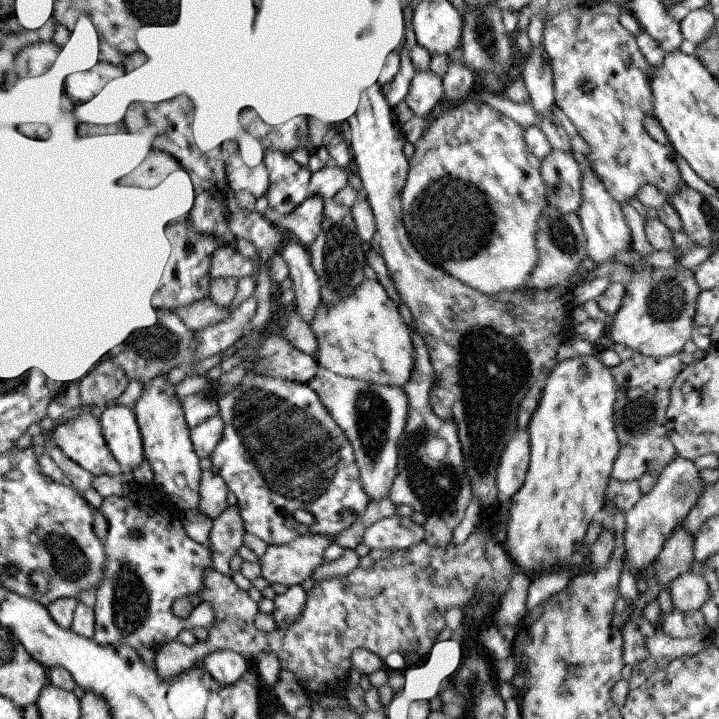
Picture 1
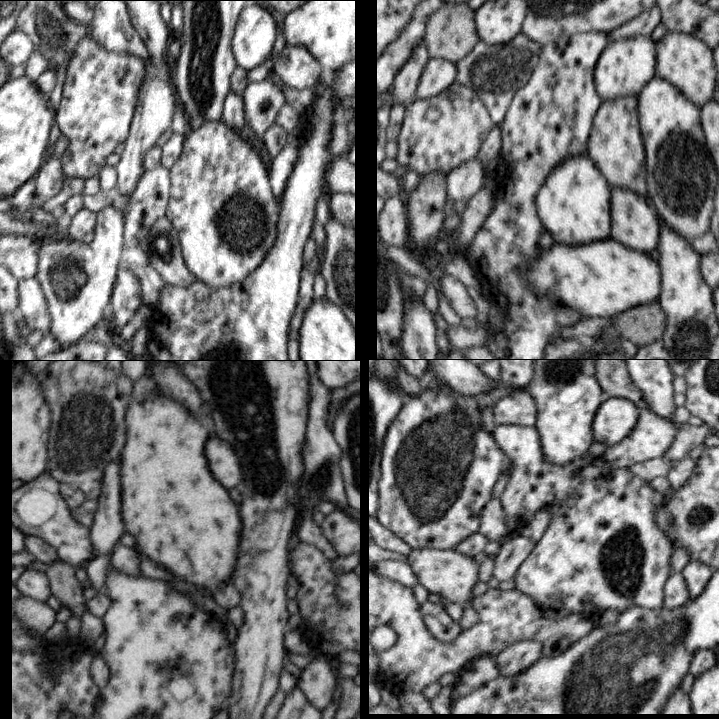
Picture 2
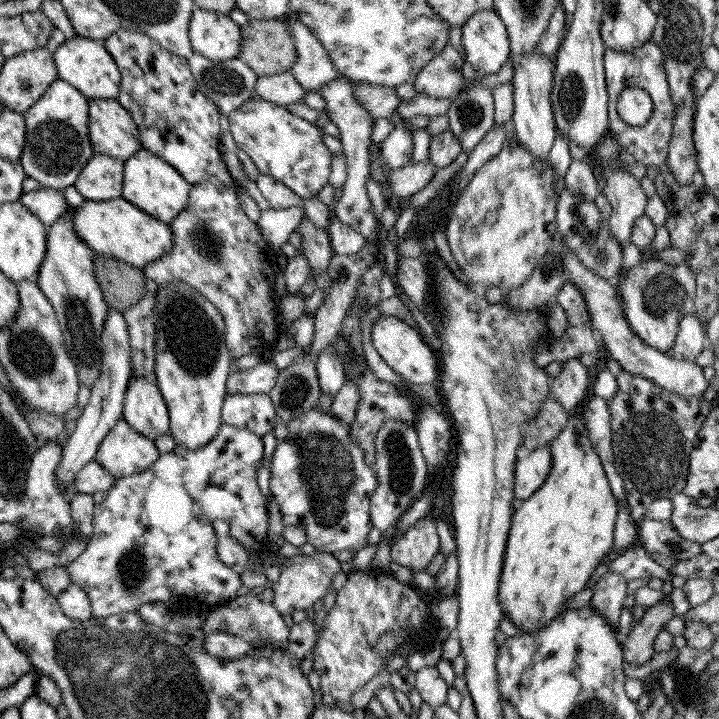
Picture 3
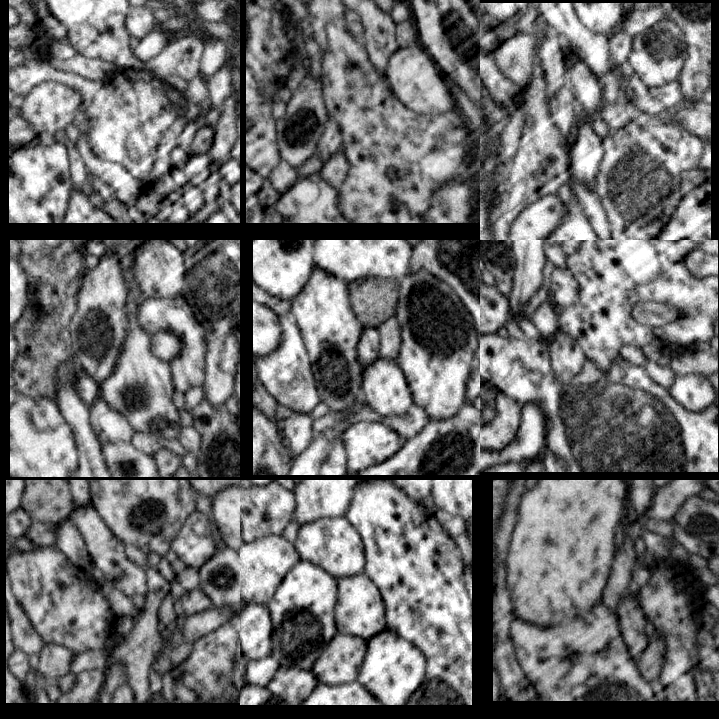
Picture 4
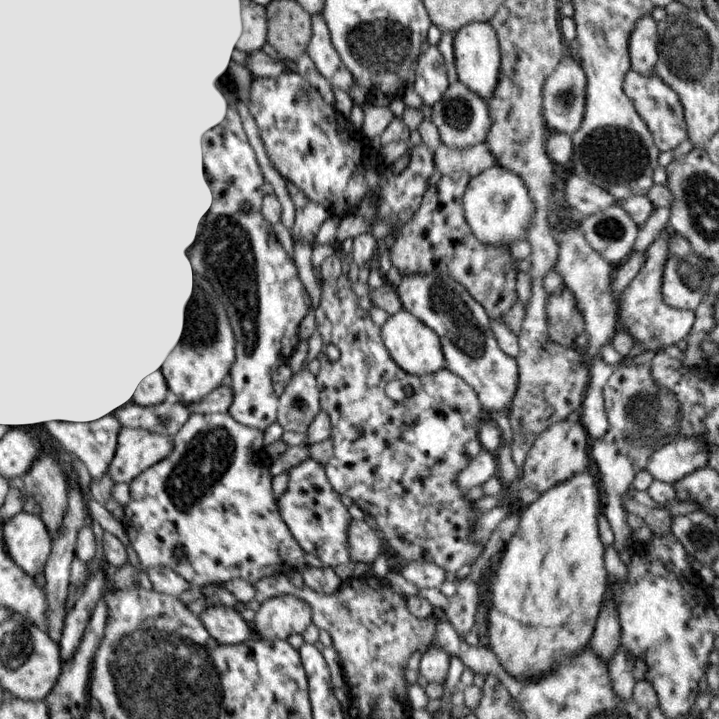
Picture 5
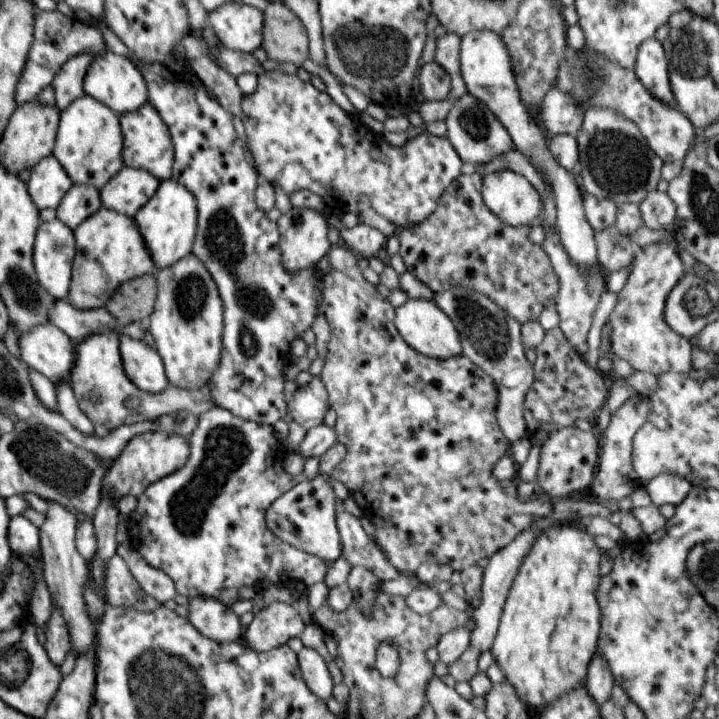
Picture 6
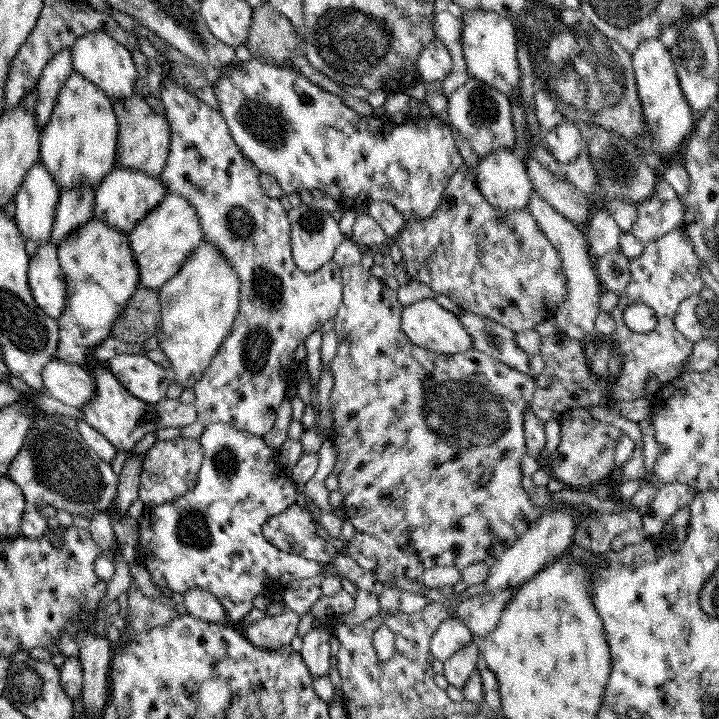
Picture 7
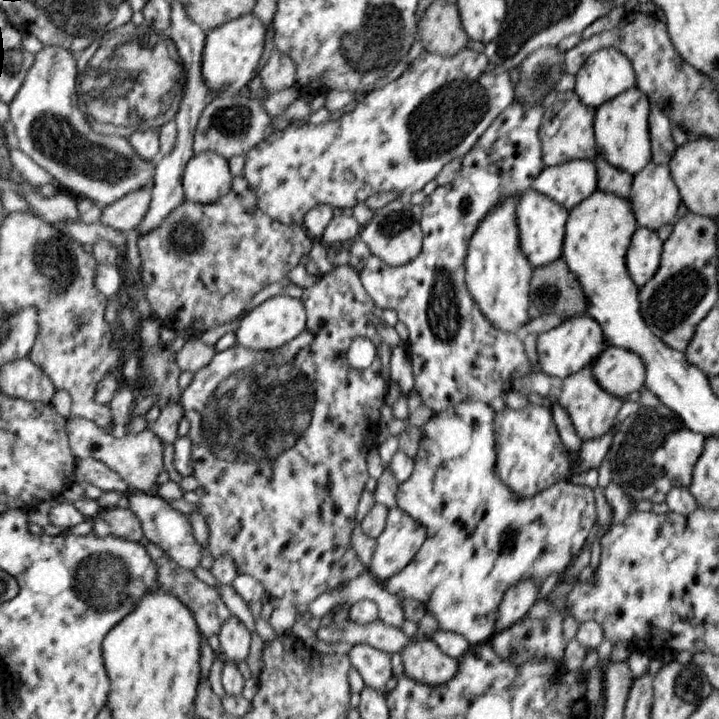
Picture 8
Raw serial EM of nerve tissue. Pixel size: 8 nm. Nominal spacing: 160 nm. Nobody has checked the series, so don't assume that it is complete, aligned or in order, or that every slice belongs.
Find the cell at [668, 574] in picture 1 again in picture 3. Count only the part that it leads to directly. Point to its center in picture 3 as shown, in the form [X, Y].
[639, 649]

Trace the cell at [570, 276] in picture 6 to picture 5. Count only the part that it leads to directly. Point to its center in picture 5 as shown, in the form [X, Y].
[566, 326]

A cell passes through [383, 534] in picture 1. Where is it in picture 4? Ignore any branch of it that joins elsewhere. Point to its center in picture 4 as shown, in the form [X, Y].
[183, 58]

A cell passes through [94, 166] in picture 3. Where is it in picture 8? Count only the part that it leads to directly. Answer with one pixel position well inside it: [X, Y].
[568, 183]

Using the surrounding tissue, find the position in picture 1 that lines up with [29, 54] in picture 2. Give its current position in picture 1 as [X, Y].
[690, 38]

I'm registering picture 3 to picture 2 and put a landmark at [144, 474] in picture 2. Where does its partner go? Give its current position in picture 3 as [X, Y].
[591, 487]

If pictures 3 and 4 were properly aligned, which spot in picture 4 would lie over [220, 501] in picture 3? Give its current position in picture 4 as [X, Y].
[687, 248]

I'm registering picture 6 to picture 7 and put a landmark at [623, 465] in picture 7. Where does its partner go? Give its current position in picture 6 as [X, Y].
[612, 470]

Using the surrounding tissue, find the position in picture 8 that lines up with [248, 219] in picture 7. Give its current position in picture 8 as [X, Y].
[469, 209]

